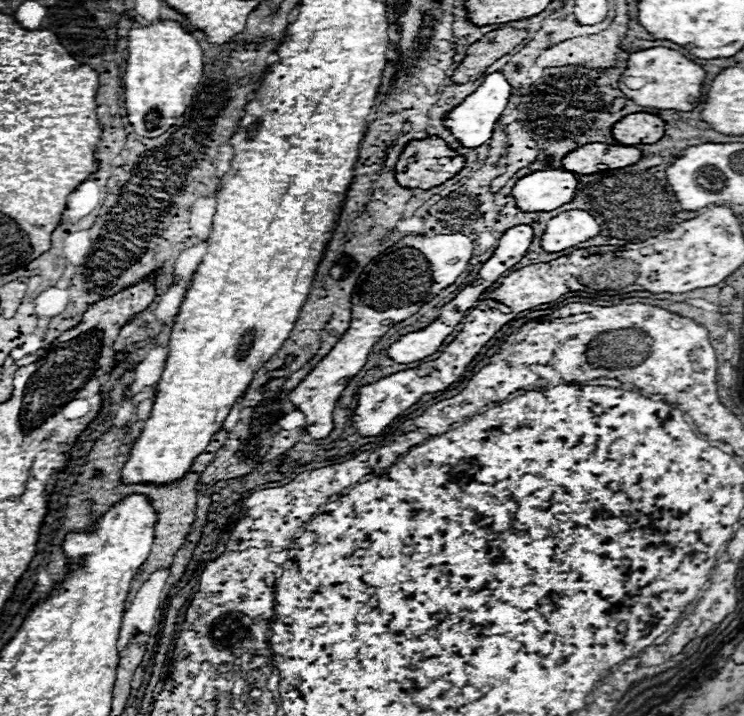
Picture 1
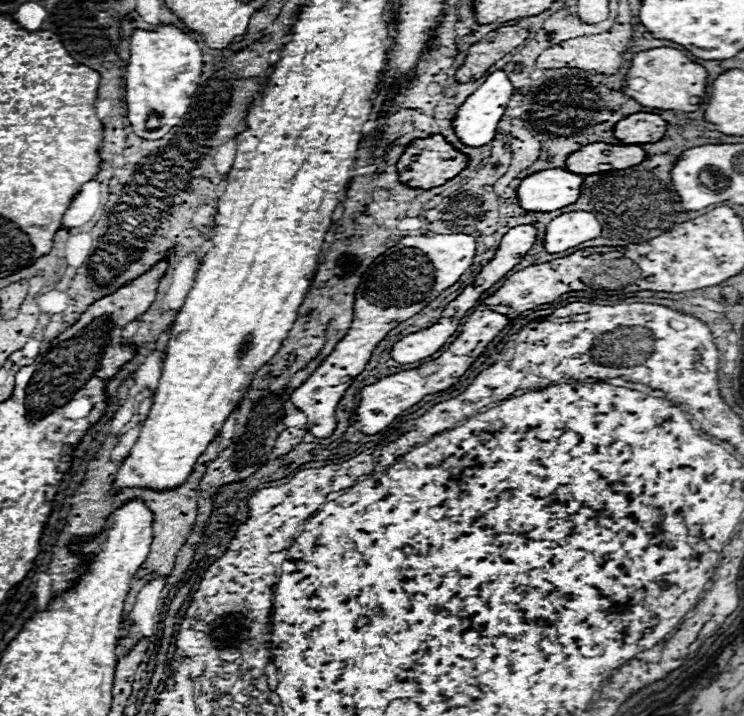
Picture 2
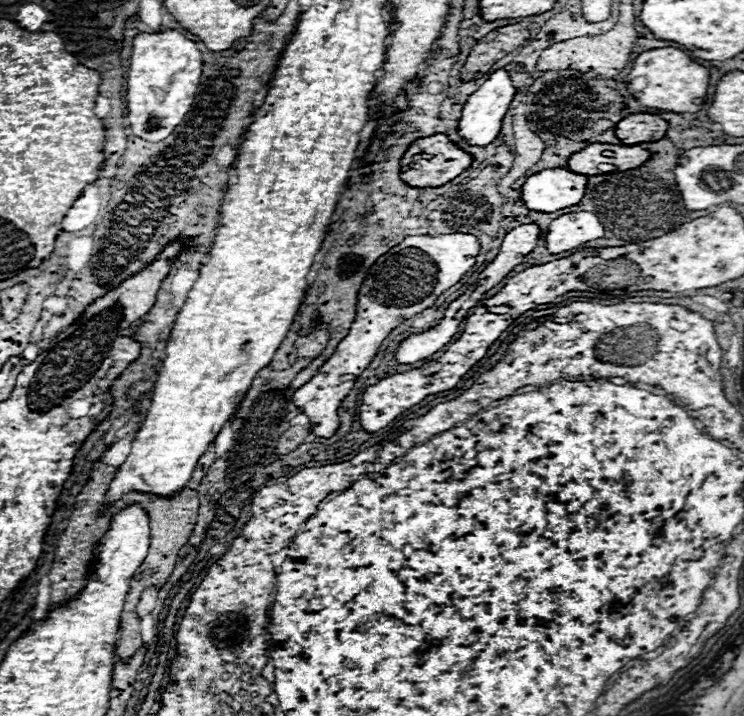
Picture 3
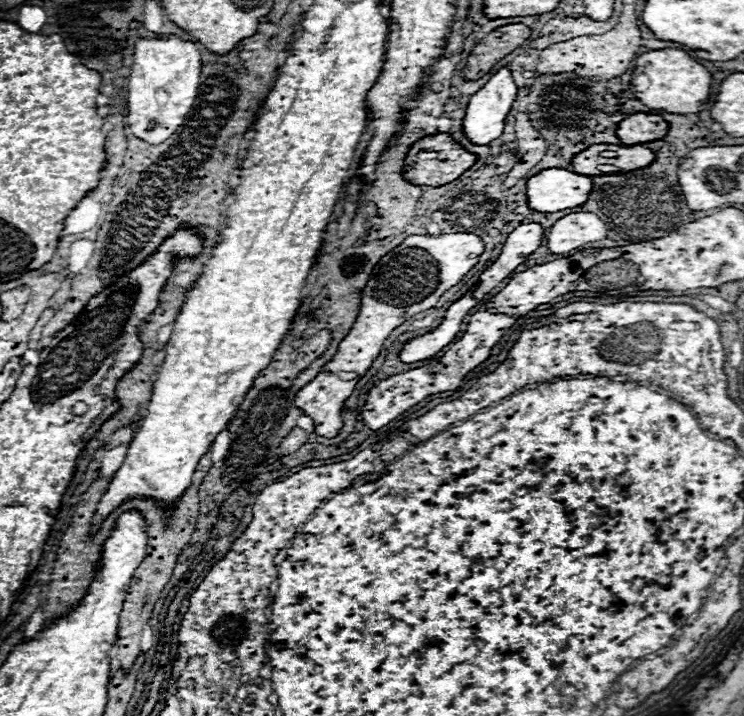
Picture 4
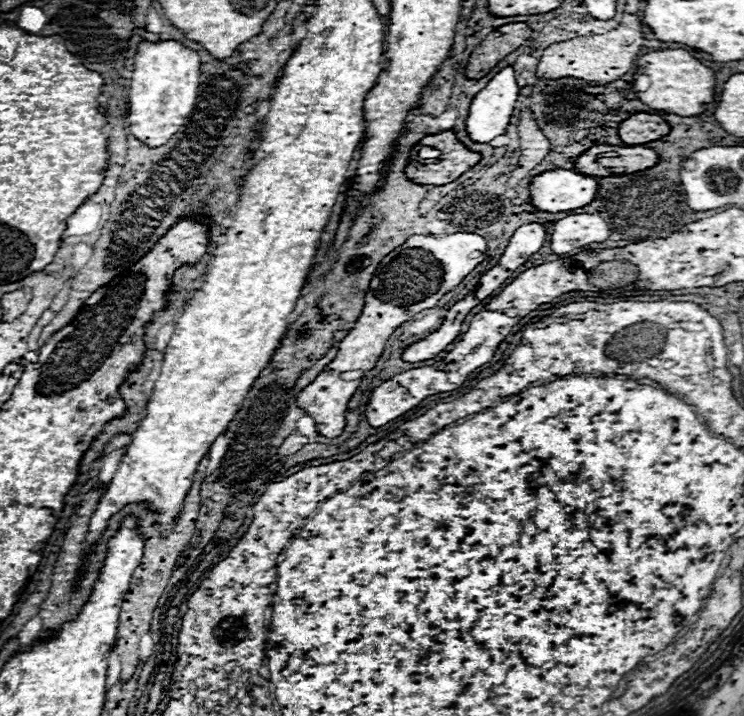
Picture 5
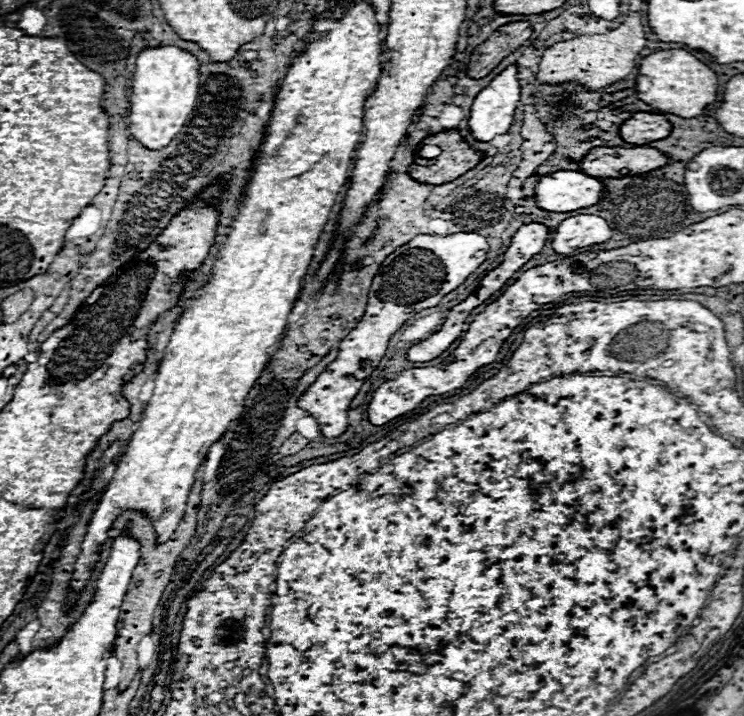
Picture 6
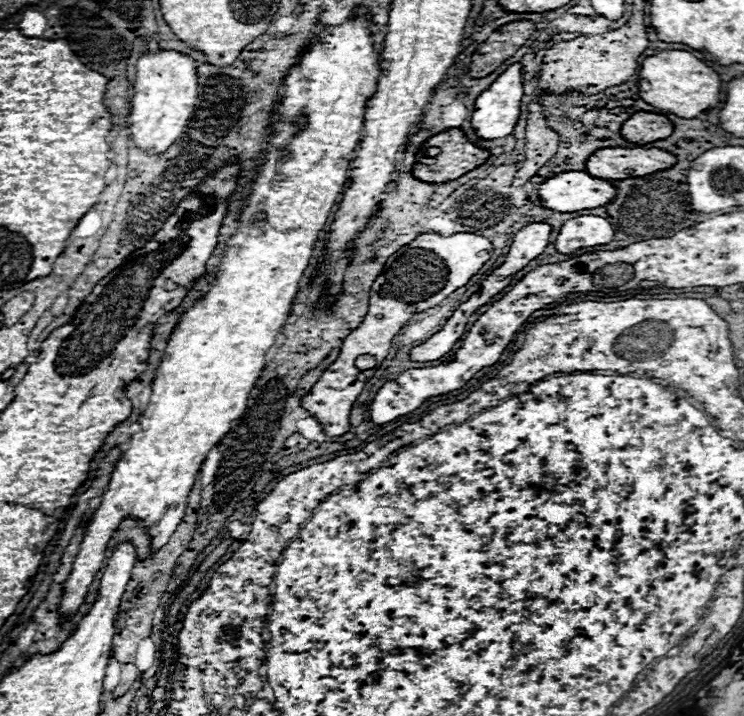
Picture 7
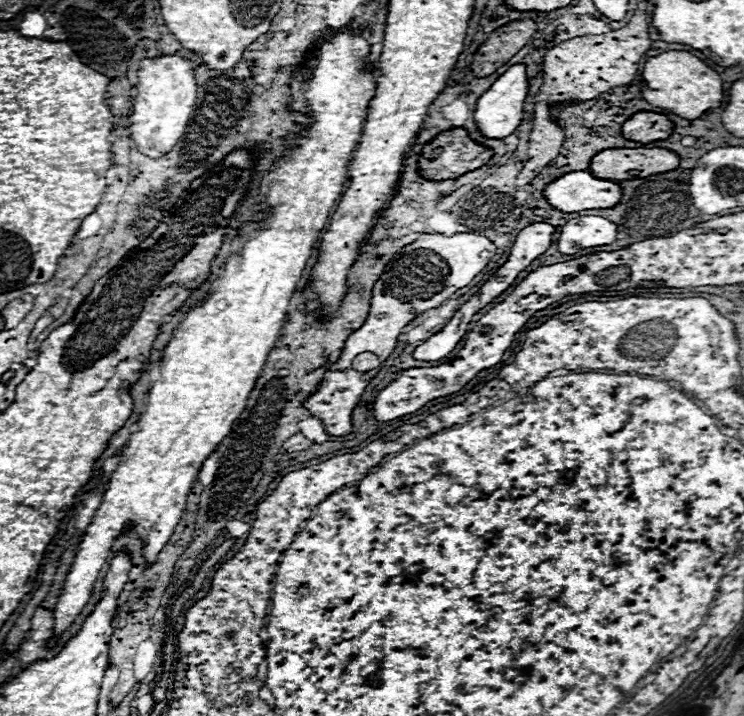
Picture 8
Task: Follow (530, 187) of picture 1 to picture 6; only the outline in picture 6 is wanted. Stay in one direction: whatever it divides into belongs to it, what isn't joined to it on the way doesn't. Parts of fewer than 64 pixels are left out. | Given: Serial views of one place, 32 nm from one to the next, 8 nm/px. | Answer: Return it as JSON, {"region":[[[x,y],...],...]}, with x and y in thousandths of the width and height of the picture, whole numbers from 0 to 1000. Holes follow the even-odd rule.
{"region":[[[750,237],[726,246],[718,263],[720,288],[739,296],[769,296],[806,282],[812,260],[798,246],[774,237]]]}

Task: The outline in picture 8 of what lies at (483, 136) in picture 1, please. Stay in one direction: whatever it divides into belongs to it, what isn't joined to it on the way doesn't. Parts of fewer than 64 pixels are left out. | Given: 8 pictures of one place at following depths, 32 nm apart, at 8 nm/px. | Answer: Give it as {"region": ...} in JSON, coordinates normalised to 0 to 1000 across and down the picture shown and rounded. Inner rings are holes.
{"region":[[[691,89],[642,137],[637,170],[653,193],[680,193],[680,190],[691,187],[691,182],[696,179],[696,173],[702,168],[702,145],[707,137],[707,120],[710,120],[707,92]]]}

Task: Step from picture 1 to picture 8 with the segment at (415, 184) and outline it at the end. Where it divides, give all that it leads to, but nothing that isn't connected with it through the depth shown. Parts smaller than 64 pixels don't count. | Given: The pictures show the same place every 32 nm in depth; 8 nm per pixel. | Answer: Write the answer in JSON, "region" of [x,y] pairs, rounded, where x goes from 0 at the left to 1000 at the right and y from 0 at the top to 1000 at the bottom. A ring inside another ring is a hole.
{"region":[[[608,179],[599,184],[591,184],[583,196],[578,196],[573,201],[573,207],[562,215],[562,240],[567,249],[573,251],[583,251],[583,254],[594,254],[594,251],[605,251],[605,249],[616,249],[632,237],[640,237],[645,232],[651,232],[659,221],[664,218],[664,212],[659,207],[651,207],[645,201],[640,201],[637,196],[632,196],[632,190],[626,187],[624,179]],[[581,209],[591,209],[589,215],[583,215]]]}

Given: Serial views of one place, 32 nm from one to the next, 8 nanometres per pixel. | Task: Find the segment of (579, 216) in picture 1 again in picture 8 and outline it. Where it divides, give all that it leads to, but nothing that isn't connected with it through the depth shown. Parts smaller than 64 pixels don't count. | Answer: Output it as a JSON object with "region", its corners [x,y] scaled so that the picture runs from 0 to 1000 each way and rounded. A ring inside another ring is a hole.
{"region":[[[780,302],[755,316],[747,341],[753,355],[774,355],[785,346],[823,341],[828,324],[828,313],[809,302]]]}

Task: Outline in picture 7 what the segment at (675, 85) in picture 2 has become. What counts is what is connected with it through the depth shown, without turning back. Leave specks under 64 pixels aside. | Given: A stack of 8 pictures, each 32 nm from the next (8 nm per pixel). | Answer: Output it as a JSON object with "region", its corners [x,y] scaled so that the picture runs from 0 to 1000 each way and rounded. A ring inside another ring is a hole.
{"region":[[[892,70],[879,78],[871,78],[863,87],[860,106],[871,109],[874,126],[860,128],[860,137],[879,151],[911,159],[914,165],[938,165],[946,154],[960,151],[968,140],[968,109],[952,95],[944,84],[930,78],[922,70]]]}

